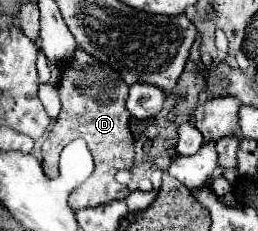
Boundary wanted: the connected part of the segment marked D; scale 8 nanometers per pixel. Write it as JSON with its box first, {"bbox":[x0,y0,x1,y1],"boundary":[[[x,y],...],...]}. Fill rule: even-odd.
{"bbox":[42,49,136,211],"boundary":[[[78,49],[78,57],[76,57],[74,65],[66,67],[62,71],[58,93],[60,93],[60,101],[62,101],[62,111],[42,145],[44,173],[48,177],[56,177],[60,151],[72,139],[80,137],[88,143],[88,149],[96,163],[96,169],[88,177],[88,181],[82,183],[70,195],[72,209],[78,211],[78,209],[86,209],[86,207],[98,207],[104,203],[112,203],[116,199],[126,199],[130,195],[130,189],[120,185],[114,179],[114,175],[120,169],[132,169],[134,155],[136,155],[136,151],[134,151],[136,141],[128,127],[128,123],[130,123],[130,113],[126,109],[128,85],[122,81],[122,77],[114,69],[110,69],[108,65],[90,57],[88,53],[82,53],[82,49]]]}

